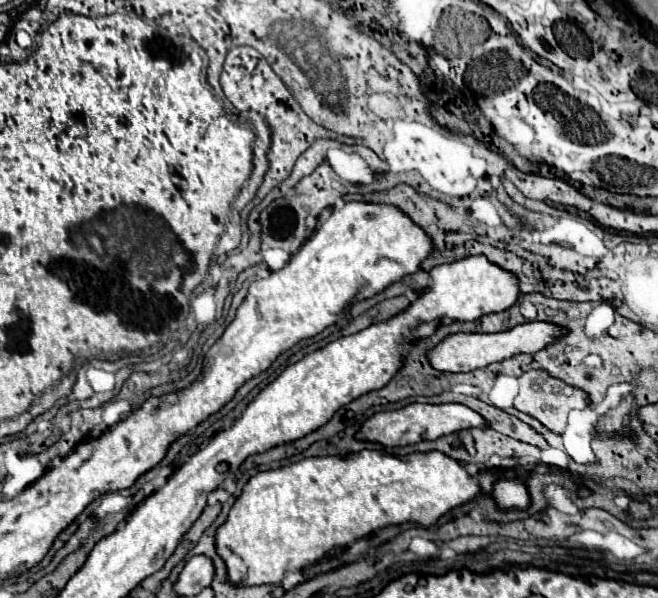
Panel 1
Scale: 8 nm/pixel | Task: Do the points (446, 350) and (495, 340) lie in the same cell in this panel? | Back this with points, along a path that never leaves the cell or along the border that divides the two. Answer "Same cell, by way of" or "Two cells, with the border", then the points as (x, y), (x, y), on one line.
Same cell, by way of (470, 351)

